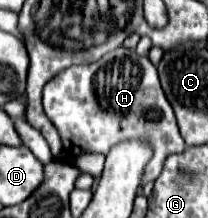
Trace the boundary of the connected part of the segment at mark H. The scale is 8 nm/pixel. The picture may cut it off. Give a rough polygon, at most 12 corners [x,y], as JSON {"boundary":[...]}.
{"boundary":[[118,48],[44,86],[68,158],[186,150],[148,56]]}

